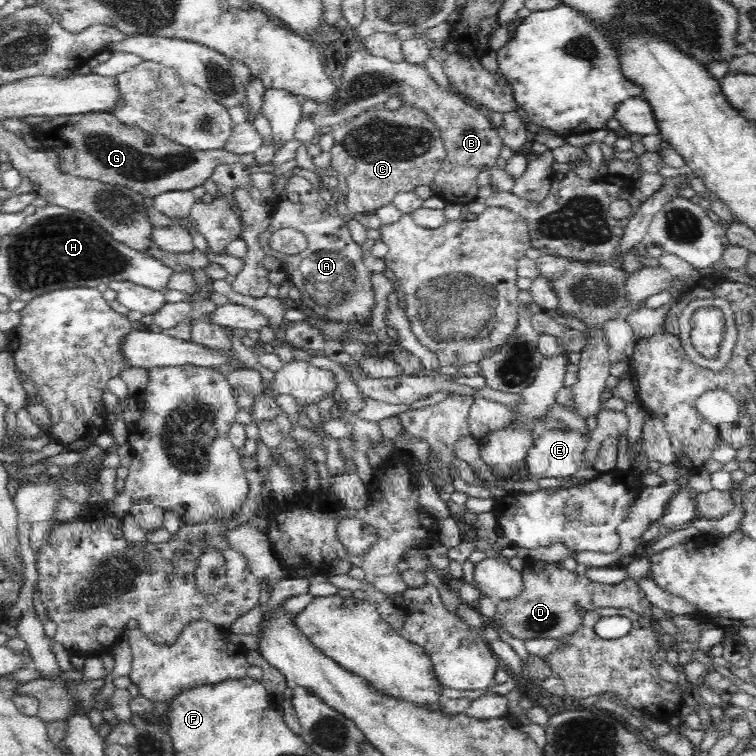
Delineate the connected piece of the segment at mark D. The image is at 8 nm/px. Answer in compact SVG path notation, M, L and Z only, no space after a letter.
M527 558L522 572L524 588L512 600L496 601L496 610L492 615L493 624L505 630L514 638L530 640L530 638L561 638L575 632L581 620L579 610L594 607L629 608L632 612L643 616L652 616L652 604L634 579L609 585L594 582L586 575L578 575L566 569L562 563L547 563Z

